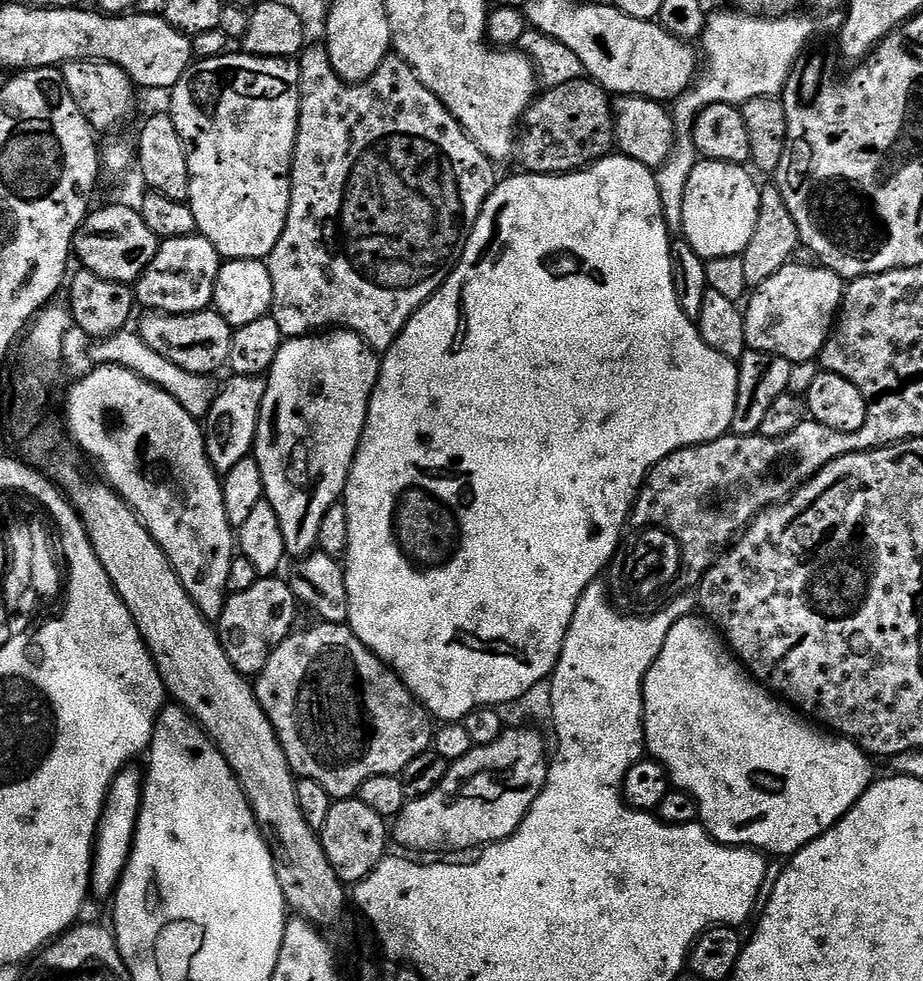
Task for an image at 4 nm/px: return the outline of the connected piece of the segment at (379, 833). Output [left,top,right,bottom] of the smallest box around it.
[318,798,390,886]

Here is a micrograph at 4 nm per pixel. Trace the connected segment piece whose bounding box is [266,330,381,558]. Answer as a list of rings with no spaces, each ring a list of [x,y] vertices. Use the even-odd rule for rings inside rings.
[[[328,330],[323,334],[313,334],[311,336],[294,336],[288,339],[285,339],[284,345],[280,347],[278,350],[278,358],[274,358],[274,366],[267,372],[266,379],[268,382],[268,390],[270,393],[271,403],[276,403],[276,416],[280,420],[284,420],[284,456],[288,459],[288,468],[292,471],[292,528],[290,524],[290,552],[291,555],[296,558],[303,558],[308,555],[309,552],[313,551],[318,545],[318,532],[322,530],[322,518],[326,518],[326,510],[330,510],[330,506],[334,506],[344,495],[344,487],[348,485],[348,475],[350,474],[350,470],[352,469],[352,463],[354,462],[354,458],[356,457],[356,451],[358,450],[358,442],[362,438],[362,430],[364,429],[364,423],[366,422],[366,414],[368,413],[368,403],[370,402],[370,398],[372,397],[372,391],[374,390],[374,386],[378,382],[378,378],[380,377],[380,362],[381,357],[373,350],[372,347],[368,345],[366,341],[363,340],[357,334],[357,332],[350,332],[347,330]]]

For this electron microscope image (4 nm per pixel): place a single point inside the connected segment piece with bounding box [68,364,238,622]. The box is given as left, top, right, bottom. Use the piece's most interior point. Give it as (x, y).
(152, 453)

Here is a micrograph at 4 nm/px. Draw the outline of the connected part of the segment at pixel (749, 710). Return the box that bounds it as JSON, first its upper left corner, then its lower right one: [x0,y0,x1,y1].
[644,614,874,858]

